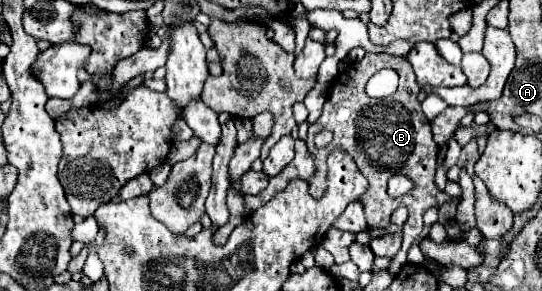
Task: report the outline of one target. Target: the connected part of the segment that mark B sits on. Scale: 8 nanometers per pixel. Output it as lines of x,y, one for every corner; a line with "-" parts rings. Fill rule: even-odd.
365,53
365,57
361,61
349,63
345,67
345,71
339,73
339,77
335,79
335,83
329,89
321,117
309,125
309,135
307,135
307,149
315,161
315,175
307,181
309,193
313,197
321,197
325,191
327,155
335,149
343,149
355,159
359,171
369,181
369,189
359,197
365,205
365,215
367,215
369,227
387,227
391,223
389,219
397,207
409,209
409,219
403,225
401,251
391,259
391,263
387,267
387,271
391,271
391,275
397,275
399,269
407,263
407,249
419,237
419,233
423,229
423,213
435,205
445,205
449,201
457,201
457,203
461,201
461,197
449,197
443,189
439,189
435,185
439,145
433,141
431,123
423,115
421,103
417,101
419,91
421,89
415,83
415,73
411,69
411,63
405,57
393,57
387,53
379,53
379,55
-
383,67
391,67
397,71
399,89
391,97
371,99
365,95
365,83
373,73
377,73
-
323,129
329,129
333,133
333,141
325,149
317,149
313,145
313,139
-
397,173
403,173
409,179
413,179
417,187
409,195
393,199
387,195
387,179

